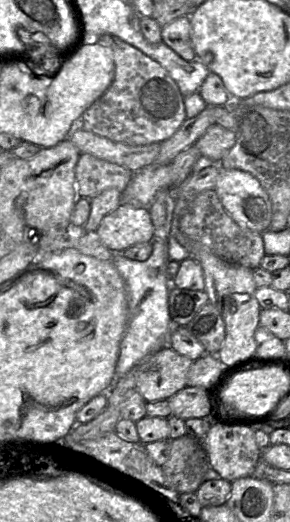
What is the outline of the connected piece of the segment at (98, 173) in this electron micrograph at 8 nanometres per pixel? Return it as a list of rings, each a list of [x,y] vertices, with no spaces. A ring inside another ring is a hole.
[[[81,153],[75,169],[78,196],[91,199],[110,188],[122,193],[134,173],[126,167]]]

